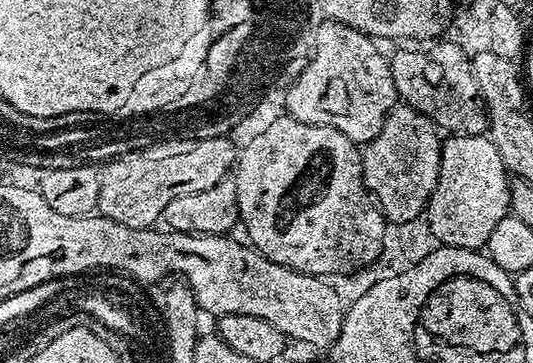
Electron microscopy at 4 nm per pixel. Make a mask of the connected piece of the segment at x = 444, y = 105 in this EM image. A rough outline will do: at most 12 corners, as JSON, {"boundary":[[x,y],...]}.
{"boundary":[[453,40],[391,55],[399,101],[449,135],[484,134],[470,54]]}

